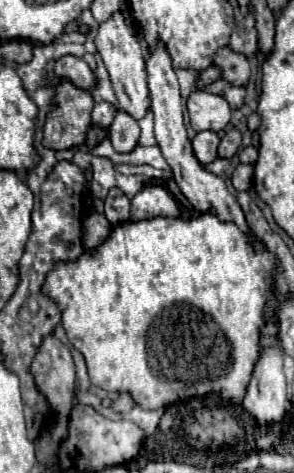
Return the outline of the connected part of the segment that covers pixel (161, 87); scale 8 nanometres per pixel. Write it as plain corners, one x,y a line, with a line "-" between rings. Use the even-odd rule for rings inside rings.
159,44
157,48
153,48
149,52
149,56
145,60
145,68
147,68
147,76
149,76
151,110
155,114
155,138
157,138
157,144
159,144
161,152
163,152
163,158
167,160
167,164
173,170
173,178
175,178
177,186
181,188
181,192
193,204
195,210
199,210
199,212
215,210
215,214
219,214
219,218
235,218
235,222
239,222
239,226
243,226
243,230
247,230
243,210
237,204
237,200
229,194
223,178
215,176
213,172
203,170
203,166
197,162
197,158
191,150
191,142
187,138
185,124
183,124
183,106
181,106
177,76
173,72
171,58
169,58
163,44

